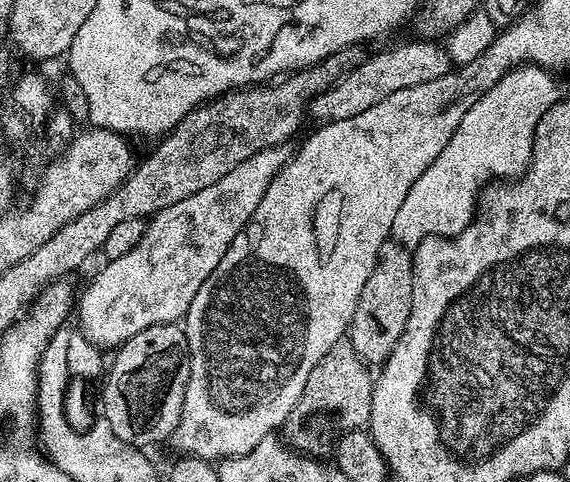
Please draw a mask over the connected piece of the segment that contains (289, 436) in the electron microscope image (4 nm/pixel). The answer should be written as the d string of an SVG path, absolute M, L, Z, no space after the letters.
M351 342L335 343L330 353L314 365L306 380L306 389L302 389L302 397L298 397L298 405L294 405L290 417L286 417L282 435L288 446L309 457L331 456L336 440L345 431L361 430L367 424L372 408L374 375L368 371L371 371L369 364L358 357Z

